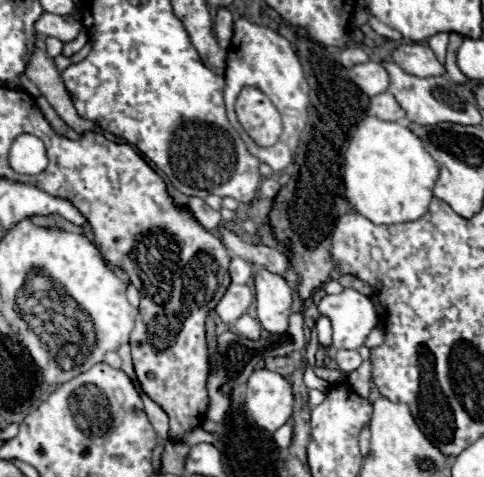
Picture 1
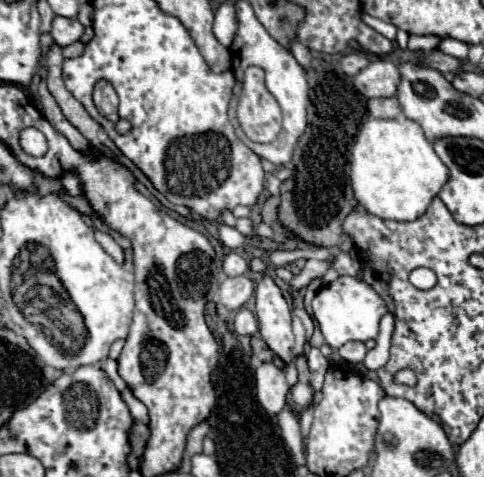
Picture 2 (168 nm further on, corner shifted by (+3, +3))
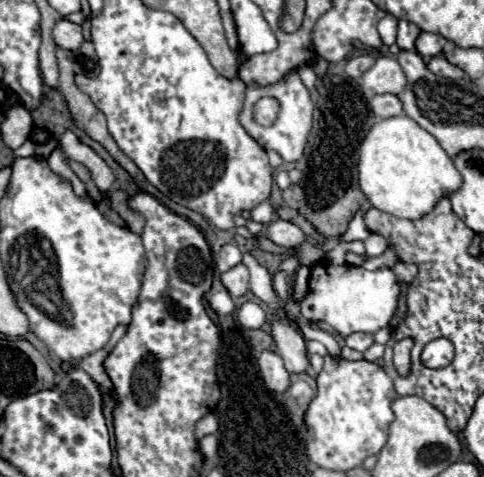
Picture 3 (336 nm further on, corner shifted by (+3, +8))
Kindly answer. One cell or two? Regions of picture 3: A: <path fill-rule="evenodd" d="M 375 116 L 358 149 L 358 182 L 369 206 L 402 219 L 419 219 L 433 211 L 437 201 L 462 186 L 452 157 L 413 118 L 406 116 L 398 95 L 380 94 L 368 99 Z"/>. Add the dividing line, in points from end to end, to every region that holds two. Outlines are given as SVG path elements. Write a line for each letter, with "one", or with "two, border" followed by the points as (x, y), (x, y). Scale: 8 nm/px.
A: two, border (404, 112), (399, 115), (377, 119)

